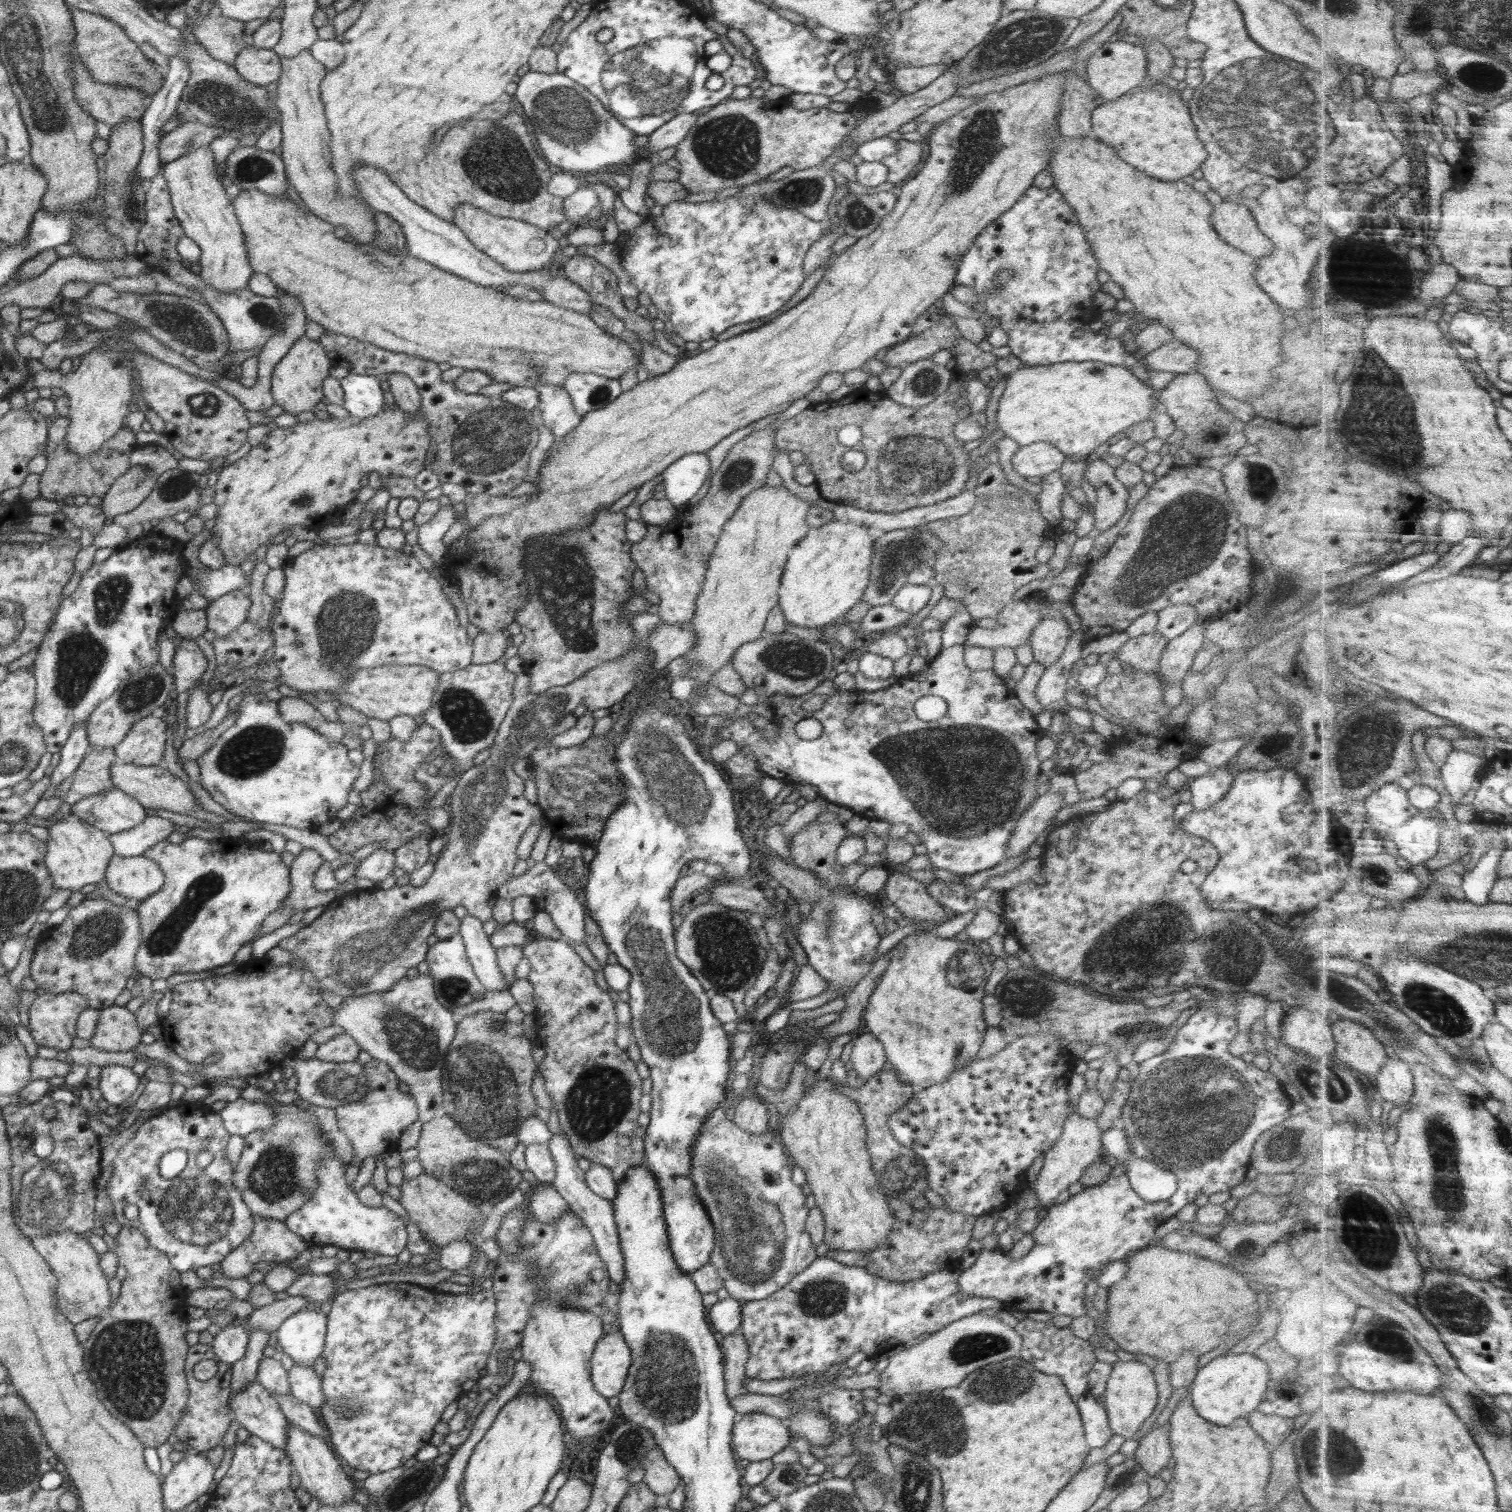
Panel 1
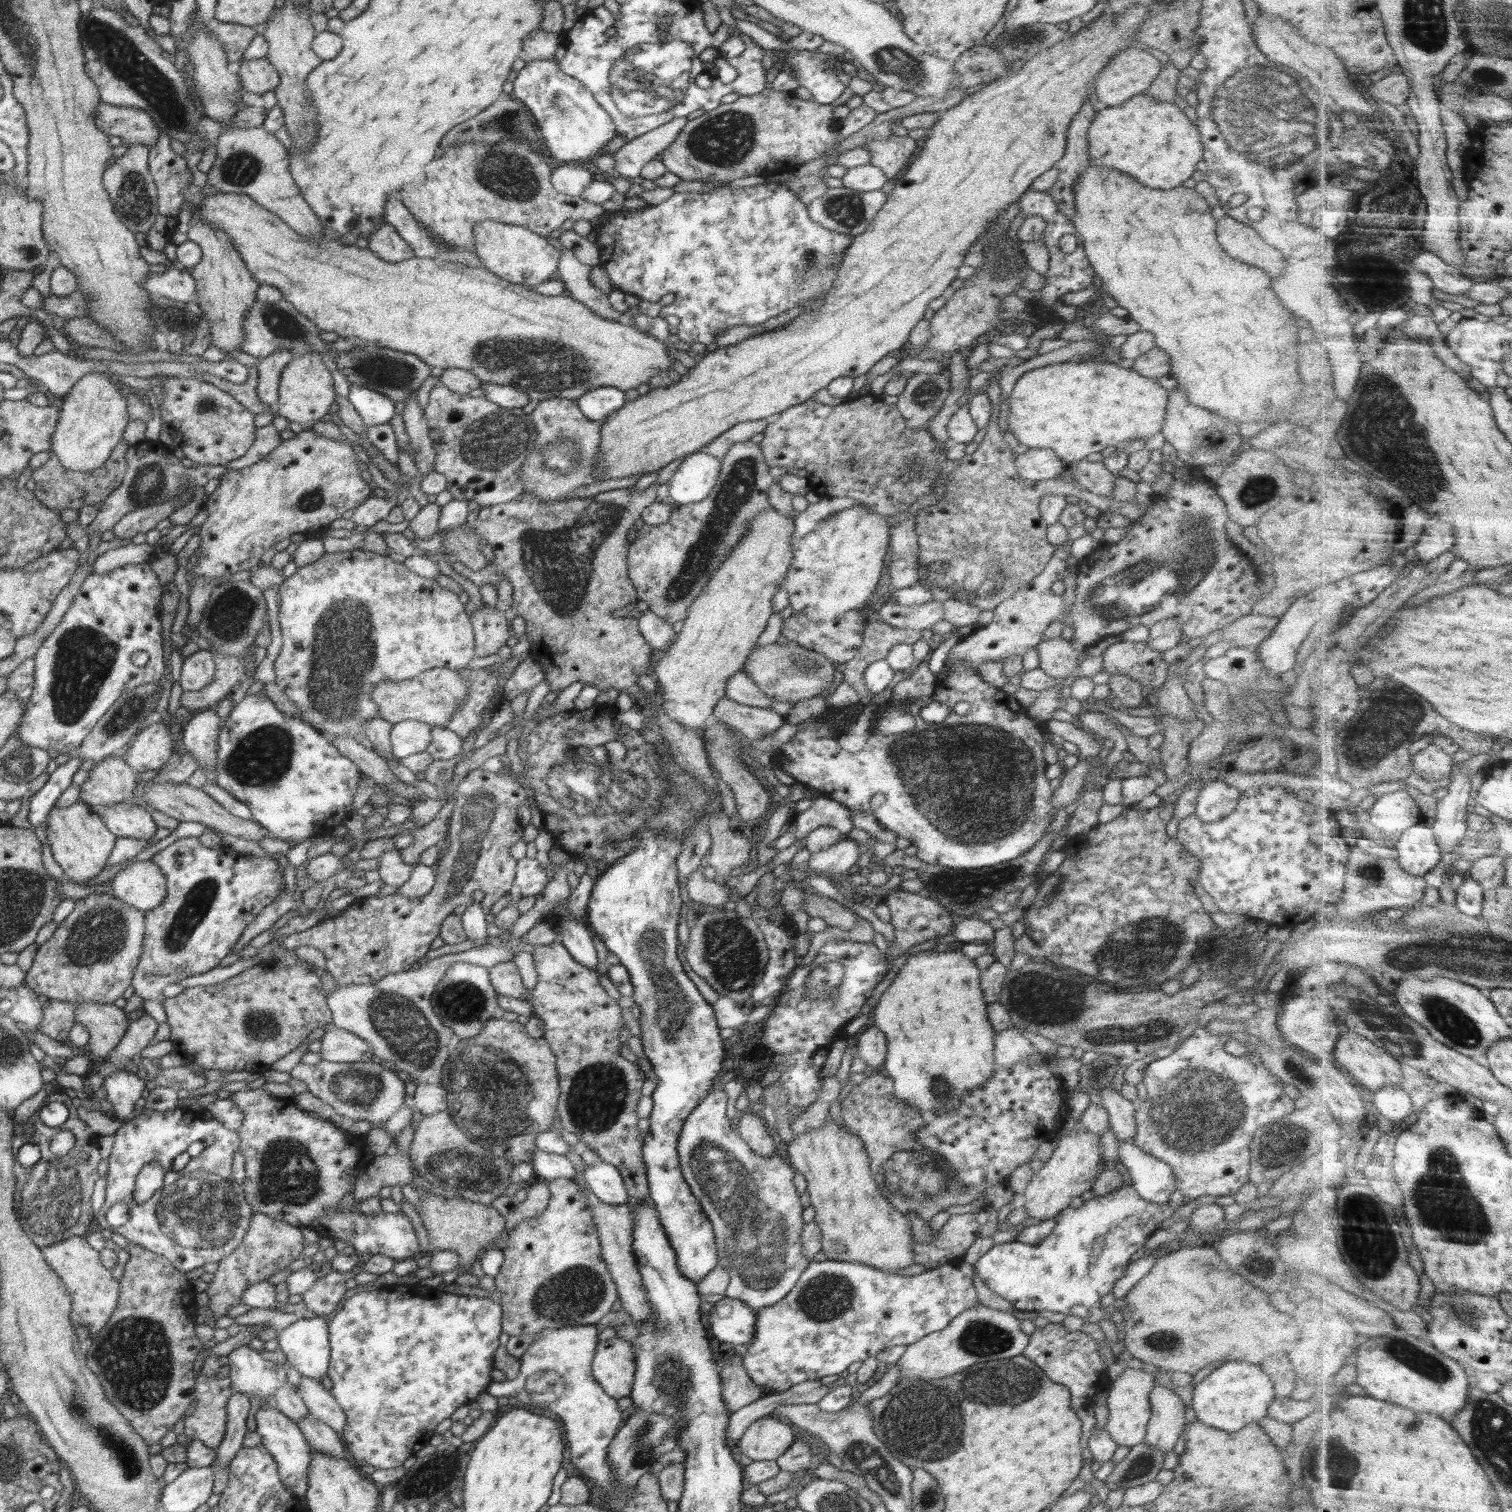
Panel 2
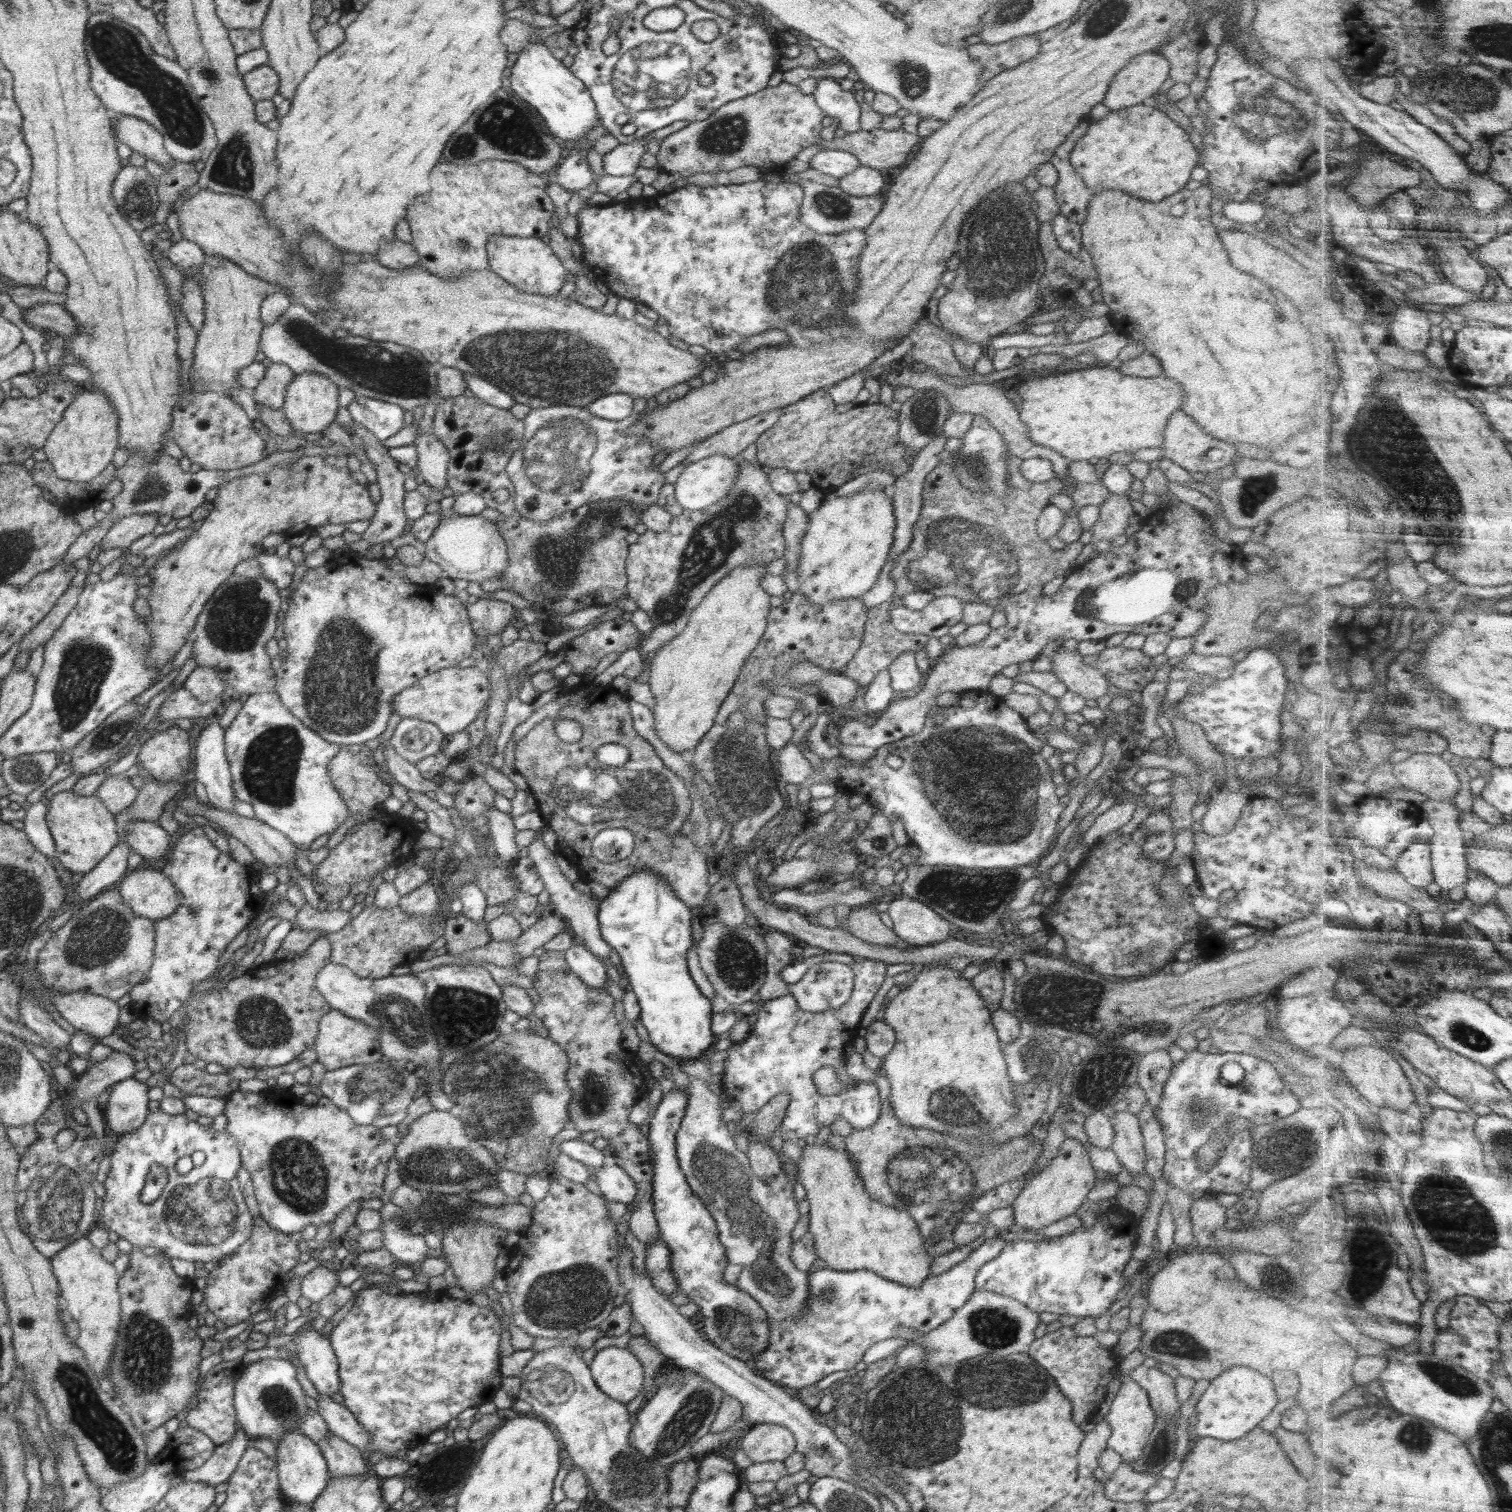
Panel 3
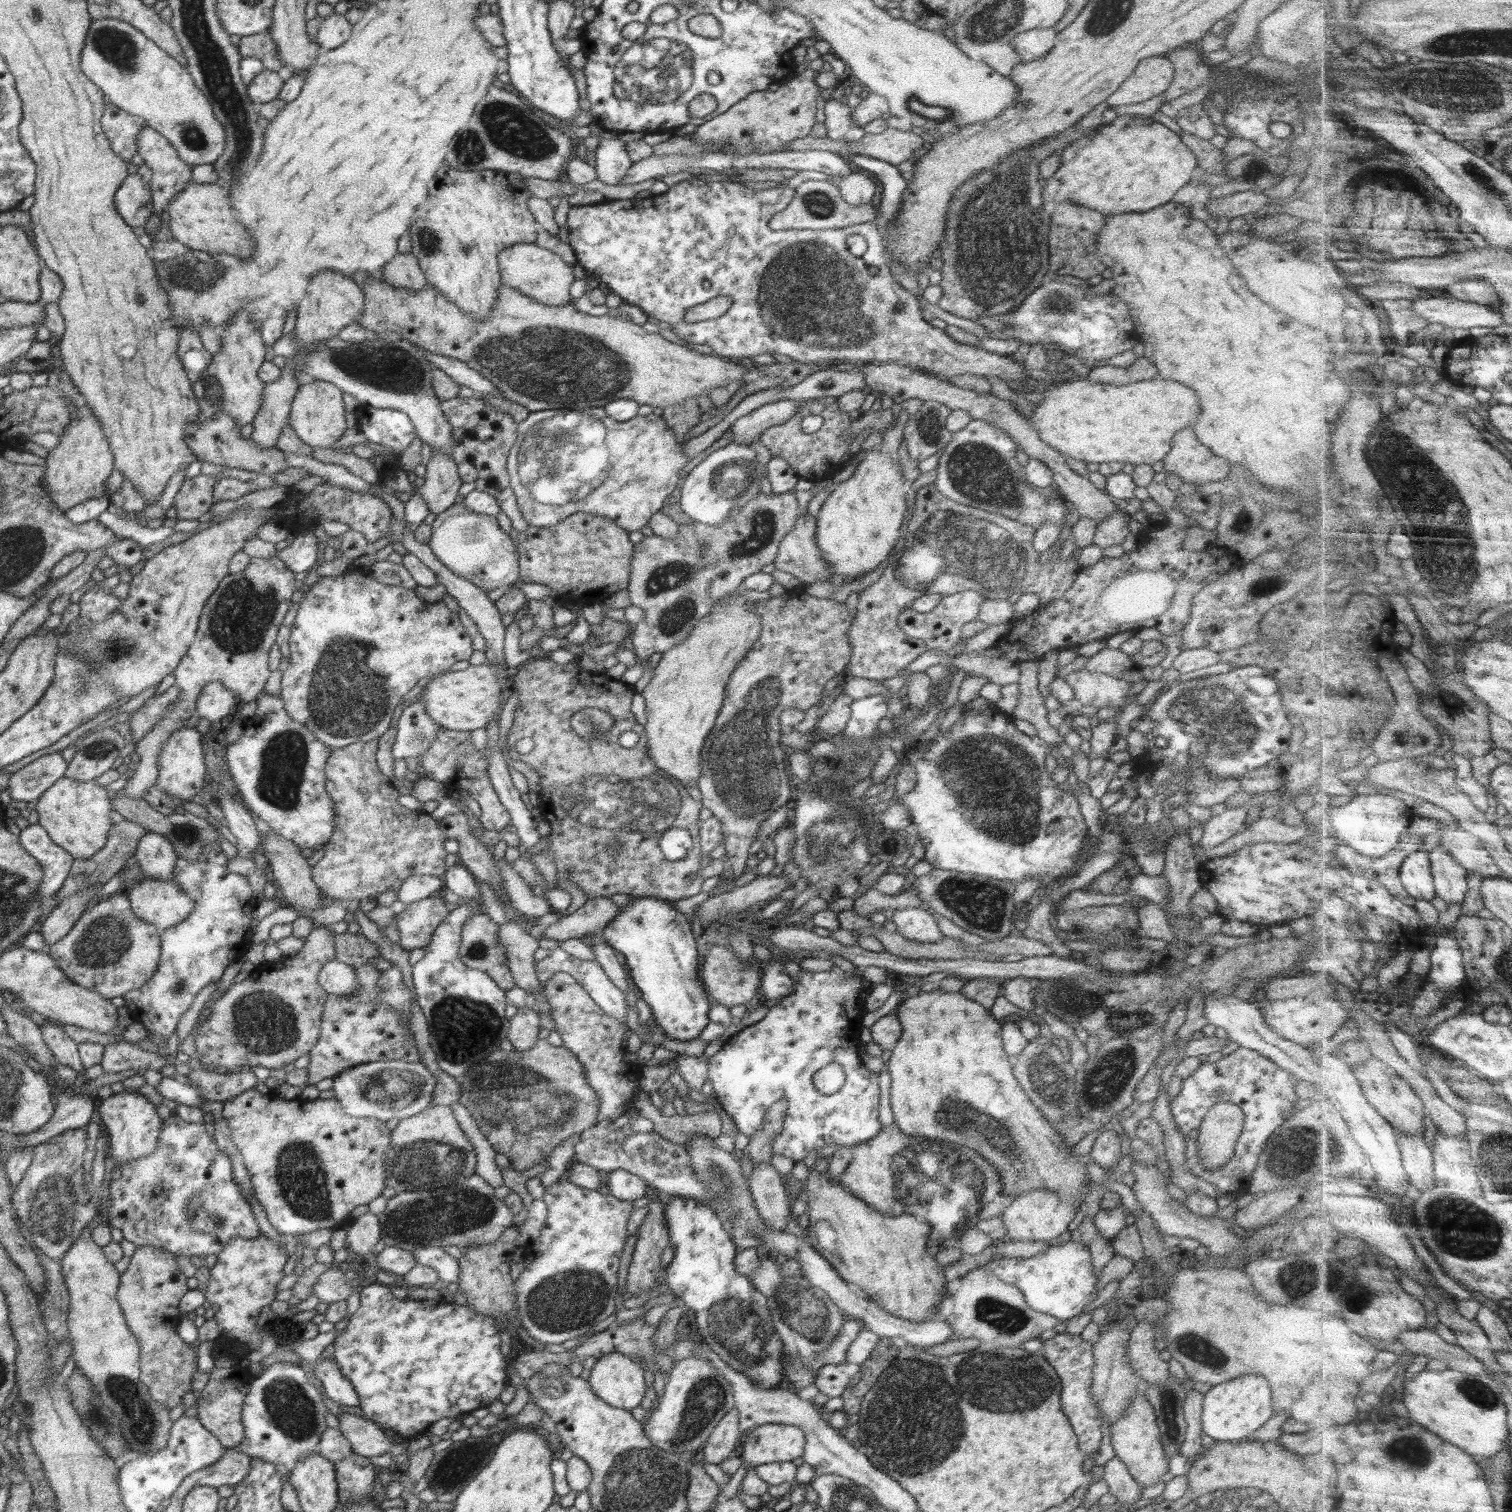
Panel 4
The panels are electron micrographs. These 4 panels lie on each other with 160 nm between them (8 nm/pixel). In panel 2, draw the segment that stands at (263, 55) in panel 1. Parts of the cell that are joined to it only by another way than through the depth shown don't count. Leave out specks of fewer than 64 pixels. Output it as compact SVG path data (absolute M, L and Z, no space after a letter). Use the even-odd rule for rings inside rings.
M267 57L244 59L237 75L244 90L259 95L274 91L280 82L278 71Z

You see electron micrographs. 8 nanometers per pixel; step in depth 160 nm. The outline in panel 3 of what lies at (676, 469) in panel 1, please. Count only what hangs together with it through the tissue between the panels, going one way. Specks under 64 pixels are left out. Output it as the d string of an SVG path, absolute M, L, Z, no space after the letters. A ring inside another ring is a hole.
M715 454L701 458L698 462L689 463L673 484L675 486L675 499L683 509L701 511L718 499L721 499L735 483L739 471L738 456L724 456Z

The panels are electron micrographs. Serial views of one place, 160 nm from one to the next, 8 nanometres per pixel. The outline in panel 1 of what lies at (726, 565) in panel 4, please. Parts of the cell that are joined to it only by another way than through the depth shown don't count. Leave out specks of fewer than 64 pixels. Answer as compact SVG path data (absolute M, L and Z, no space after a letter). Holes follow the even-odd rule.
M764 427L762 430L754 429L750 435L737 442L729 450L728 457L724 459L716 473L710 479L708 493L693 507L679 508L678 515L673 519L674 524L664 524L666 532L674 532L680 536L680 546L674 550L676 544L668 544L668 552L672 558L662 560L660 536L662 536L662 525L647 524L645 537L631 546L631 559L636 566L642 570L646 580L646 590L660 596L658 618L670 625L682 625L688 623L694 617L696 597L702 592L707 562L709 556L714 552L720 533L723 531L724 523L734 514L740 506L742 499L754 489L767 484L767 472L771 469L775 450L775 428ZM678 522L686 522L688 526L682 528ZM682 556L684 560L680 560ZM678 558L678 560L676 560ZM678 574L678 576L676 576Z

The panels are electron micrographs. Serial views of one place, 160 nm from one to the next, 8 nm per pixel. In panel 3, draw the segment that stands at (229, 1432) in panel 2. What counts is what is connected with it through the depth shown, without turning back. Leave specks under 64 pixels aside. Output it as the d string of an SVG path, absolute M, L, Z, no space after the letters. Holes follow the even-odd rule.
M236 1423L236 1432L223 1445L216 1445L211 1457L196 1470L187 1470L182 1473L182 1479L192 1482L205 1482L215 1487L226 1482L236 1470L237 1462L250 1446L251 1442L243 1431L240 1423Z

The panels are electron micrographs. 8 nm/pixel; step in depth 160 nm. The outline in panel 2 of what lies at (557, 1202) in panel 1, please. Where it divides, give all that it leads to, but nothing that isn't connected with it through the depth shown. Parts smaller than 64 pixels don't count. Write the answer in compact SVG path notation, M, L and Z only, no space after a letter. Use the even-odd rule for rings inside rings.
M537 1180L527 1187L527 1197L522 1203L513 1204L505 1216L505 1230L514 1230L520 1222L537 1218L547 1209L550 1191L545 1181Z

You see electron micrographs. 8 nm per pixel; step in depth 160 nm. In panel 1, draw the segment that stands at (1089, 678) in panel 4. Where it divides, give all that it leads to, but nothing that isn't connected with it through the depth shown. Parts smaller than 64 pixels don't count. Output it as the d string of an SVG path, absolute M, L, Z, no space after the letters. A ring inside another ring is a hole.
M1044 617L1032 630L1028 644L1034 652L1034 660L1048 668L1060 660L1070 638L1071 631L1064 619Z

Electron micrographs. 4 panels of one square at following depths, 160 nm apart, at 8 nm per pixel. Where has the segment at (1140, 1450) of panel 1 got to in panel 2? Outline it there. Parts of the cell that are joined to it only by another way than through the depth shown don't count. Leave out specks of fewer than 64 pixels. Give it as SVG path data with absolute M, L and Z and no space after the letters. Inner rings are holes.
M1158 1383L1149 1394L1149 1403L1151 1417L1144 1443L1167 1453L1173 1450L1185 1429L1184 1403L1174 1391Z

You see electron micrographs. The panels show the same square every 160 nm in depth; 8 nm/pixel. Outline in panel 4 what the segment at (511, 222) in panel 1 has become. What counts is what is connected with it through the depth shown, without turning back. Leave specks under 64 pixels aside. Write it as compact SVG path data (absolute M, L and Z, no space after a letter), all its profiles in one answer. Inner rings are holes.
M520 243L501 250L498 254L501 284L516 289L520 294L533 298L548 306L562 306L574 302L569 288L574 282L573 266L553 251L536 243Z

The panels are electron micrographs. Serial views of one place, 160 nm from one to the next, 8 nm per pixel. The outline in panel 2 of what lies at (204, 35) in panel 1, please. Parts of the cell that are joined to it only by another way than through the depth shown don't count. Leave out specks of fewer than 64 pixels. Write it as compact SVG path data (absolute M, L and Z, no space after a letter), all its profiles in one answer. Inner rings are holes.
M216 20L213 21L210 29L224 47L229 62L242 60L253 36L262 31L261 27L244 26Z

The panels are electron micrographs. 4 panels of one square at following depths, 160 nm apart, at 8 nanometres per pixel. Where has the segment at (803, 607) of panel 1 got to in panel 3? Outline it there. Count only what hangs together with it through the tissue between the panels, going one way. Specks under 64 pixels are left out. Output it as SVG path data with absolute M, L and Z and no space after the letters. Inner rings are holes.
M871 484L862 492L845 493L838 498L827 497L809 514L809 523L801 538L799 565L795 571L798 574L799 591L803 592L810 602L828 605L831 601L842 598L860 598L875 585L894 542L895 516L890 492L890 488Z

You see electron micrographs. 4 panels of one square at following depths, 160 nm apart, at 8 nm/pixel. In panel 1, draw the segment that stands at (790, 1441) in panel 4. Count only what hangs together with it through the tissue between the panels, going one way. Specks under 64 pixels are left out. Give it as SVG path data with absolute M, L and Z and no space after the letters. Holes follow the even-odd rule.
M766 1413L741 1414L733 1424L732 1448L741 1459L771 1459L789 1446L790 1433L784 1420Z

